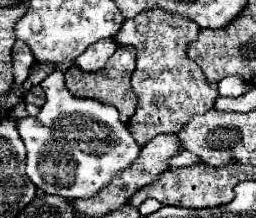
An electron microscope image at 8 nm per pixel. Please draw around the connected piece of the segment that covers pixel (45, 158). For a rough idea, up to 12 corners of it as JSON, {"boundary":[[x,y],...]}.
{"boundary":[[43,81],[17,117],[27,175],[67,199],[95,195],[141,149],[113,105]]}

